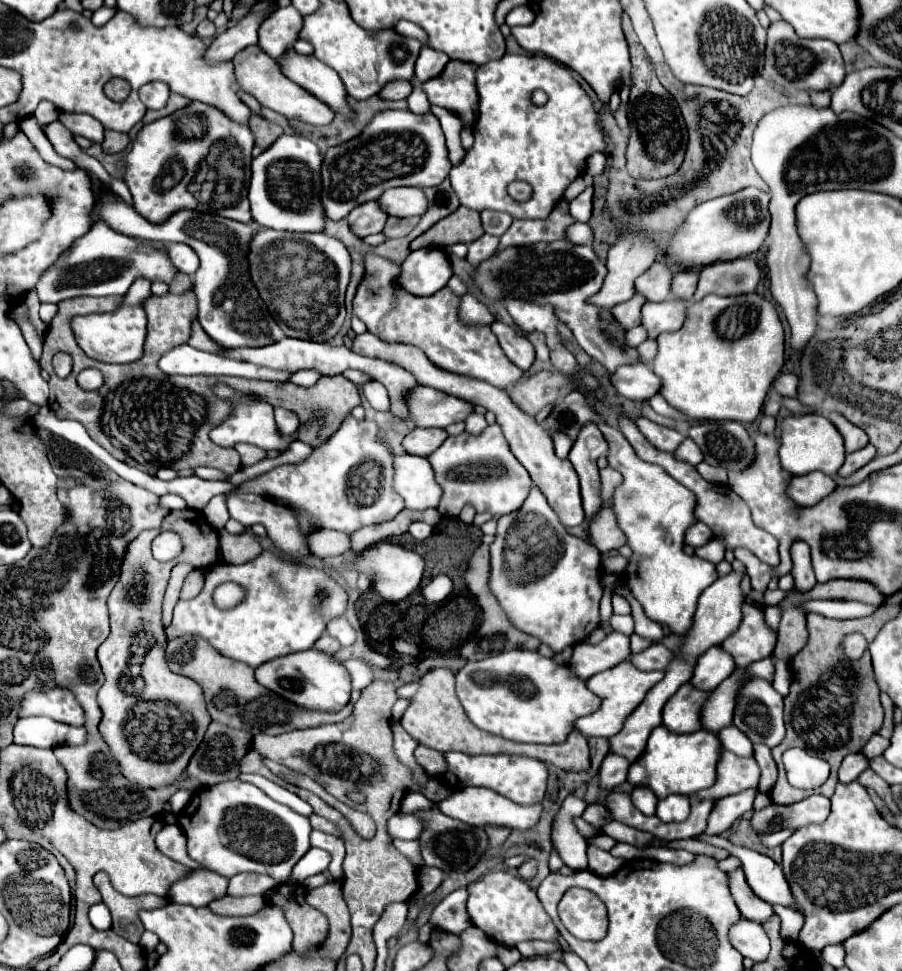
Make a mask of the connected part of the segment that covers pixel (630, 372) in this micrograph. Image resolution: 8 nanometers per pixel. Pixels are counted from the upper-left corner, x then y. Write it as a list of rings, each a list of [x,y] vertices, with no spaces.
[[[633,364],[633,366],[621,366],[615,374],[611,374],[611,382],[615,390],[629,398],[629,400],[649,400],[659,392],[659,376],[651,372],[651,366],[647,364]]]

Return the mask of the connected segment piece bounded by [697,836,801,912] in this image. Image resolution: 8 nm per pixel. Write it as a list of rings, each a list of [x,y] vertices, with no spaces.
[[[697,836],[697,840],[725,848],[729,854],[737,856],[743,864],[747,884],[761,900],[765,900],[769,904],[781,904],[781,906],[787,906],[787,908],[801,912],[801,908],[795,904],[795,898],[791,896],[791,888],[785,880],[781,864],[773,862],[769,856],[759,854],[751,848],[735,846],[723,836]]]

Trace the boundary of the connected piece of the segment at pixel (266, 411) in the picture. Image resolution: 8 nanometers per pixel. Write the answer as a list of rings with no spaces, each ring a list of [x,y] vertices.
[[[215,386],[215,394],[223,400],[229,400],[235,410],[233,414],[219,426],[215,426],[211,430],[211,440],[219,446],[235,446],[237,442],[247,442],[247,444],[253,444],[253,446],[259,446],[263,450],[285,450],[293,440],[297,440],[297,434],[293,436],[281,436],[277,432],[277,426],[275,426],[275,420],[273,420],[273,408],[269,404],[263,404],[259,400],[251,400],[247,398],[245,394],[239,394],[239,392],[233,392],[233,388],[229,386]]]

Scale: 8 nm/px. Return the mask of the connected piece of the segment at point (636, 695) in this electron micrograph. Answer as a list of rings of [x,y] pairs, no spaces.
[[[625,660],[625,662],[621,662],[621,664],[617,664],[617,666],[609,668],[609,670],[603,670],[603,672],[599,672],[599,674],[591,676],[591,678],[587,680],[587,688],[589,688],[591,692],[595,692],[597,696],[601,696],[603,704],[601,704],[601,708],[599,708],[597,712],[579,718],[579,720],[575,722],[575,730],[579,730],[581,734],[585,734],[587,738],[591,738],[591,736],[611,738],[611,736],[615,736],[615,734],[623,728],[627,716],[643,702],[645,694],[647,694],[661,678],[663,678],[663,672],[643,672],[643,670],[637,670],[629,660]]]

